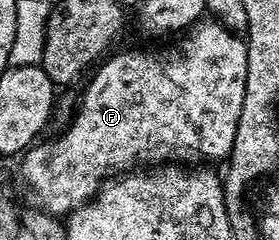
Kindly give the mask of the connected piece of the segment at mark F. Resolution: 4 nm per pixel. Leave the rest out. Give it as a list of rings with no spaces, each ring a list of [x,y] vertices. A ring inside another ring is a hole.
[[[201,20],[195,23],[181,38],[184,39],[180,42],[180,50],[172,50],[169,54],[147,54],[144,50],[128,50],[125,54],[113,53],[99,63],[98,69],[91,75],[91,78],[93,77],[92,83],[85,88],[84,95],[80,98],[80,107],[77,108],[72,123],[57,138],[52,138],[49,142],[37,141],[23,155],[22,161],[24,163],[20,166],[20,174],[24,177],[29,192],[36,197],[34,202],[37,207],[48,214],[67,216],[78,207],[92,201],[105,181],[113,176],[132,172],[137,168],[147,167],[149,164],[168,164],[173,160],[188,160],[184,158],[196,158],[192,160],[203,160],[208,164],[216,164],[212,162],[218,161],[219,158],[220,161],[227,159],[234,148],[234,132],[238,128],[238,116],[242,116],[242,100],[246,96],[248,43],[239,33],[226,29],[221,22],[215,20]]]

